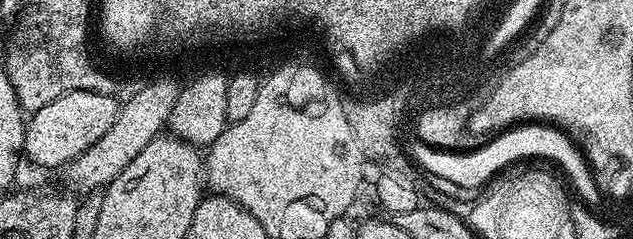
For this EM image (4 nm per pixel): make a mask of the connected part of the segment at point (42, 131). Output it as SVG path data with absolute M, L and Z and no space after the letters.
M71 92L43 104L43 108L32 111L25 123L24 157L37 166L66 167L79 157L91 144L95 144L115 124L121 102L112 94L103 92Z

